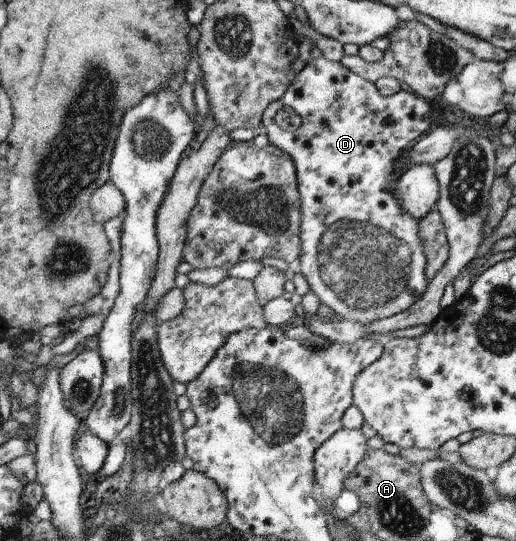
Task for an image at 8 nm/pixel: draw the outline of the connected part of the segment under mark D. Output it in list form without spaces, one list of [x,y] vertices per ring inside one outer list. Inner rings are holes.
[[[326,57],[308,61],[305,67],[295,74],[291,87],[278,100],[270,103],[267,106],[267,110],[263,112],[262,127],[268,137],[269,144],[283,149],[295,163],[300,196],[303,201],[303,252],[295,266],[305,276],[310,290],[318,296],[322,303],[330,306],[338,314],[339,318],[348,318],[348,320],[356,323],[384,320],[384,317],[398,314],[412,306],[427,290],[429,283],[426,275],[427,257],[423,251],[423,243],[419,239],[419,221],[403,211],[399,201],[393,196],[393,188],[390,186],[388,178],[390,178],[390,174],[394,172],[395,168],[392,160],[398,158],[400,152],[404,152],[424,132],[428,132],[430,126],[432,126],[432,108],[430,108],[430,104],[426,104],[424,97],[420,98],[420,95],[416,95],[412,91],[406,92],[402,90],[392,96],[384,96],[375,83],[354,74],[341,62],[337,63],[336,61],[328,60]],[[284,106],[288,106],[291,112],[302,117],[302,125],[294,132],[280,130],[274,124],[274,114],[284,108]]]

